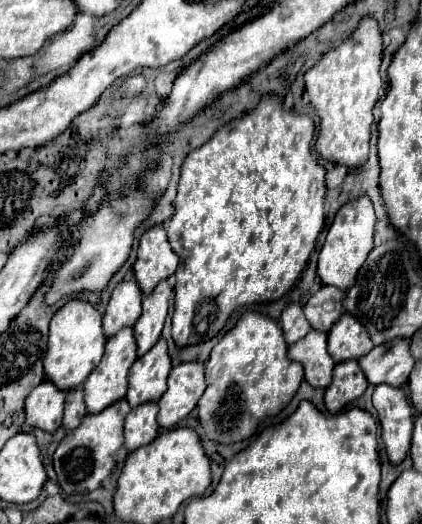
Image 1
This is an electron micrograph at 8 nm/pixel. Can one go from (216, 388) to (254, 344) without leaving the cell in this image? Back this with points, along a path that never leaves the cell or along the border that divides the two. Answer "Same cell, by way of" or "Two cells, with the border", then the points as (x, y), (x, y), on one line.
Same cell, by way of (231, 363)

